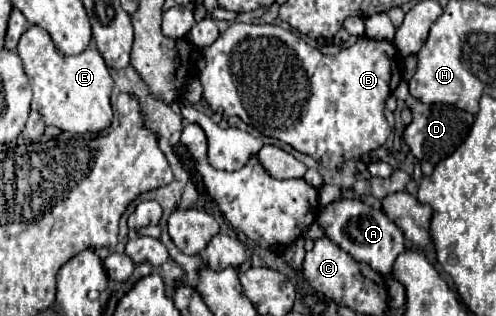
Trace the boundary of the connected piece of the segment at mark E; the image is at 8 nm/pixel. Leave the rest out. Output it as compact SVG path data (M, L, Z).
M31 26L21 36L17 54L23 60L25 74L33 88L33 104L47 126L57 126L71 134L95 134L111 124L113 112L109 98L113 78L95 44L89 44L89 48L77 56L63 56L55 50L51 36L43 28Z

